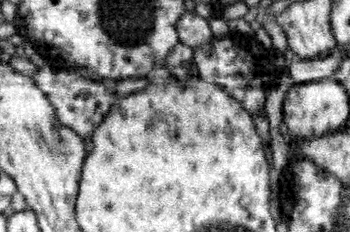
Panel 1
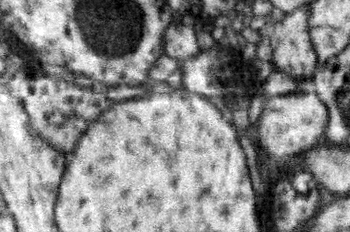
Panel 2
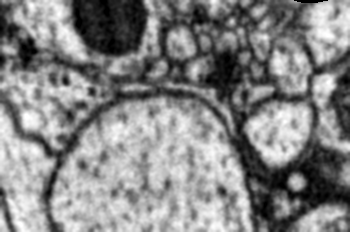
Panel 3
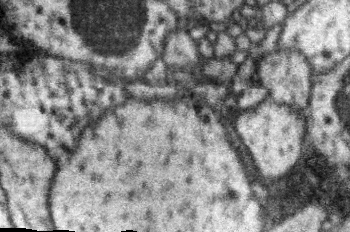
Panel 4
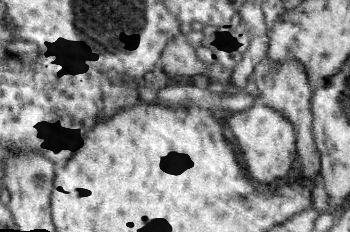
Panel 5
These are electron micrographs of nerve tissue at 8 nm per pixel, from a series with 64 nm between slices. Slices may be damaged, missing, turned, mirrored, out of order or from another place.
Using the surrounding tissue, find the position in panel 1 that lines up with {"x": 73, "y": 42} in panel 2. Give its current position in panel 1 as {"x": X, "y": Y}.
{"x": 89, "y": 36}

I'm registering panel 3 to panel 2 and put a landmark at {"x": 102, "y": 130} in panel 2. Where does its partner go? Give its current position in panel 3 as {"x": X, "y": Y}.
{"x": 98, "y": 123}

